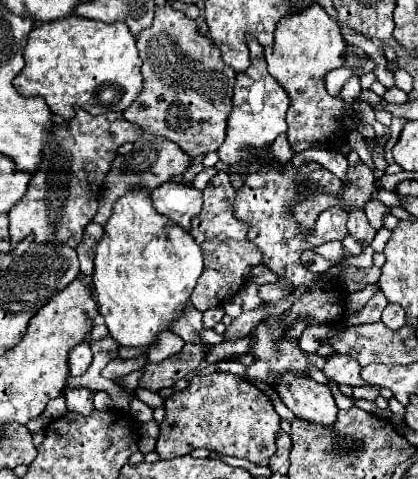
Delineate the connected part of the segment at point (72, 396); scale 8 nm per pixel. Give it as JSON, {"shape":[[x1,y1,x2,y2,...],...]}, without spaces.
{"shape":[[84,387,66,389,66,391,64,391,64,397,66,397,68,411,80,413,80,415,84,415,84,417,92,415,92,411,94,411,94,405,92,405,94,393,92,393,90,389,84,389]]}

